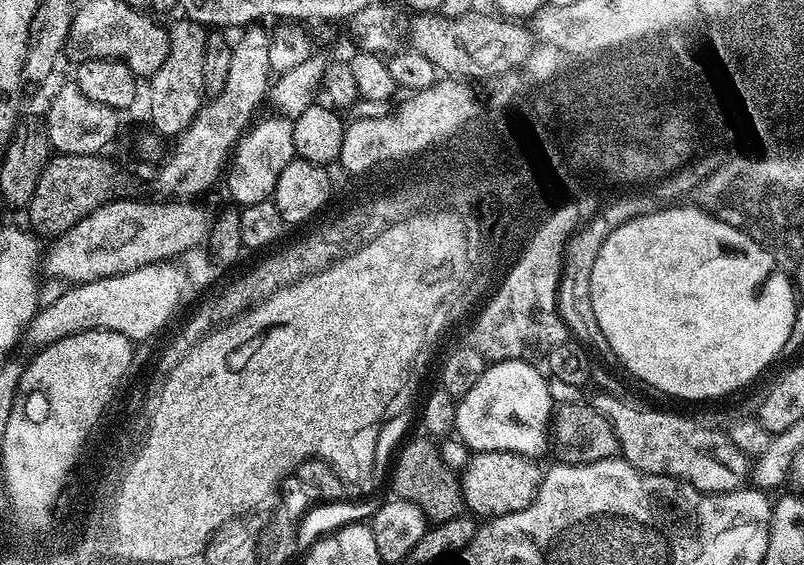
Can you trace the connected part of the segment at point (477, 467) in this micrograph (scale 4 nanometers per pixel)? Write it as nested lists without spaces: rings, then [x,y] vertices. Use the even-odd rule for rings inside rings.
[[[477,451],[469,455],[458,476],[465,509],[477,517],[484,516],[480,518],[505,516],[522,510],[536,496],[542,479],[541,469],[532,464],[535,463],[531,459],[513,452]]]

